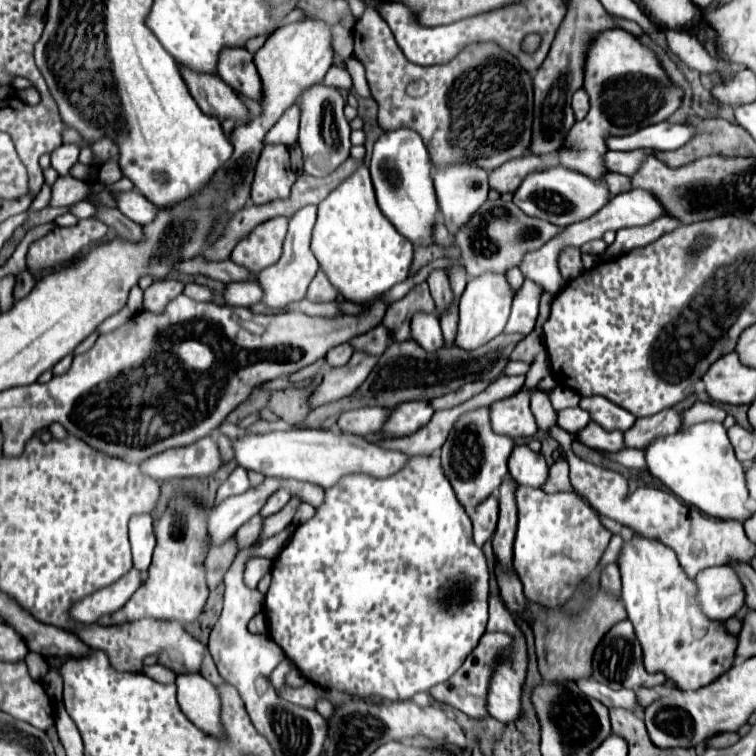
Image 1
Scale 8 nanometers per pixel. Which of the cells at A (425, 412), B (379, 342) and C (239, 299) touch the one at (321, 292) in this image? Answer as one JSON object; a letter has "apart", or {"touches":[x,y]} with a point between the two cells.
{"A":"apart","B":"apart","C":"apart"}

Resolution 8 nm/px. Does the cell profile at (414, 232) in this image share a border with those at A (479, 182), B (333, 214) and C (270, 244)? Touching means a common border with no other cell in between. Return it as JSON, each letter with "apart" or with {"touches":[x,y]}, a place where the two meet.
{"A":{"touches":[434,191]},"B":{"touches":[382,211]},"C":"apart"}

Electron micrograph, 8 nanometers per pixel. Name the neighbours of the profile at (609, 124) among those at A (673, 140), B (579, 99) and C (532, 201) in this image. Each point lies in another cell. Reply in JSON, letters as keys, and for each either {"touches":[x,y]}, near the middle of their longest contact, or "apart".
{"A":{"touches":[630,133]},"B":{"touches":[589,104]},"C":{"touches":[578,171]}}

